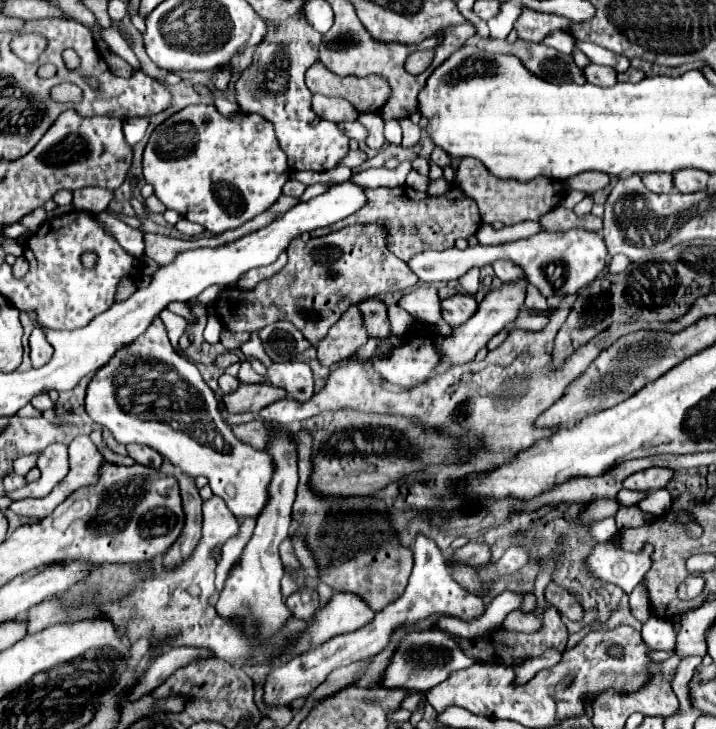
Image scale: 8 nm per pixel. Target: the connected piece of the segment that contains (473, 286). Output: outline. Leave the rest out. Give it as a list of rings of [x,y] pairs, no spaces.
[[[472,268],[465,275],[458,279],[459,284],[469,294],[475,294],[480,284],[480,269]]]

